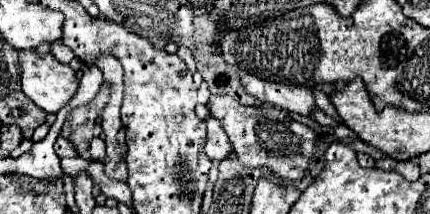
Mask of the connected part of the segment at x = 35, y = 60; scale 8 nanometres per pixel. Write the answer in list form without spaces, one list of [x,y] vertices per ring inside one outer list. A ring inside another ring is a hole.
[[[19,51],[19,65],[21,65],[21,87],[23,93],[41,109],[45,109],[47,113],[57,113],[77,91],[77,79],[75,79],[75,71],[57,61],[53,57],[53,53],[45,53],[41,55],[39,51]]]

